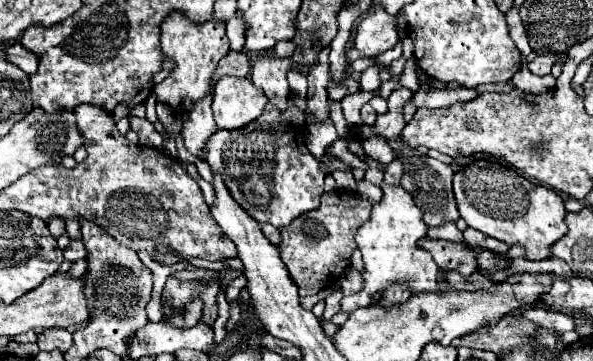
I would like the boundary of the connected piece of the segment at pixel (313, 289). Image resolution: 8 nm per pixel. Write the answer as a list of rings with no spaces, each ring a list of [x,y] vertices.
[[[333,190],[333,192],[325,192],[321,196],[321,206],[315,212],[305,212],[303,216],[295,218],[287,228],[281,228],[283,240],[279,244],[279,254],[281,254],[281,260],[285,262],[291,278],[299,286],[299,296],[311,296],[323,288],[331,288],[335,284],[335,280],[339,280],[339,276],[351,266],[351,254],[357,248],[355,234],[369,220],[369,214],[371,214],[371,202],[363,200],[357,192],[349,194],[349,192]]]

